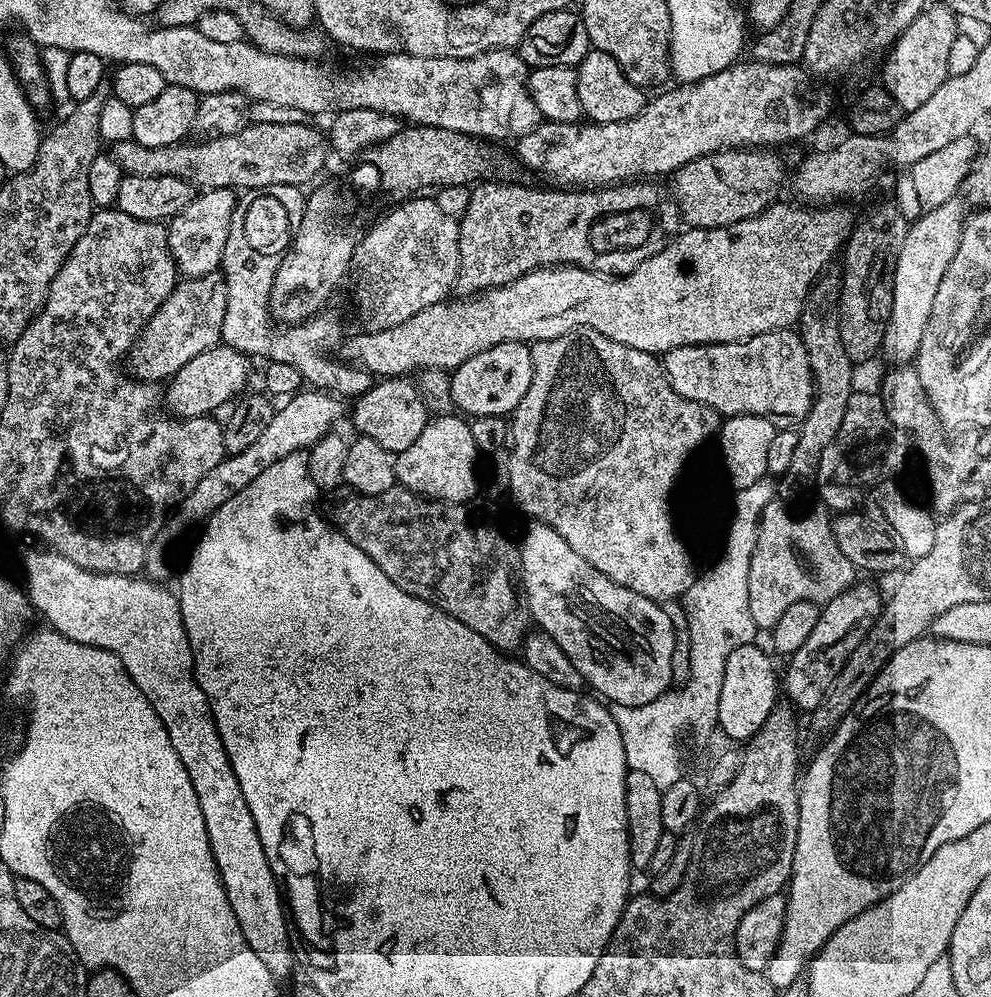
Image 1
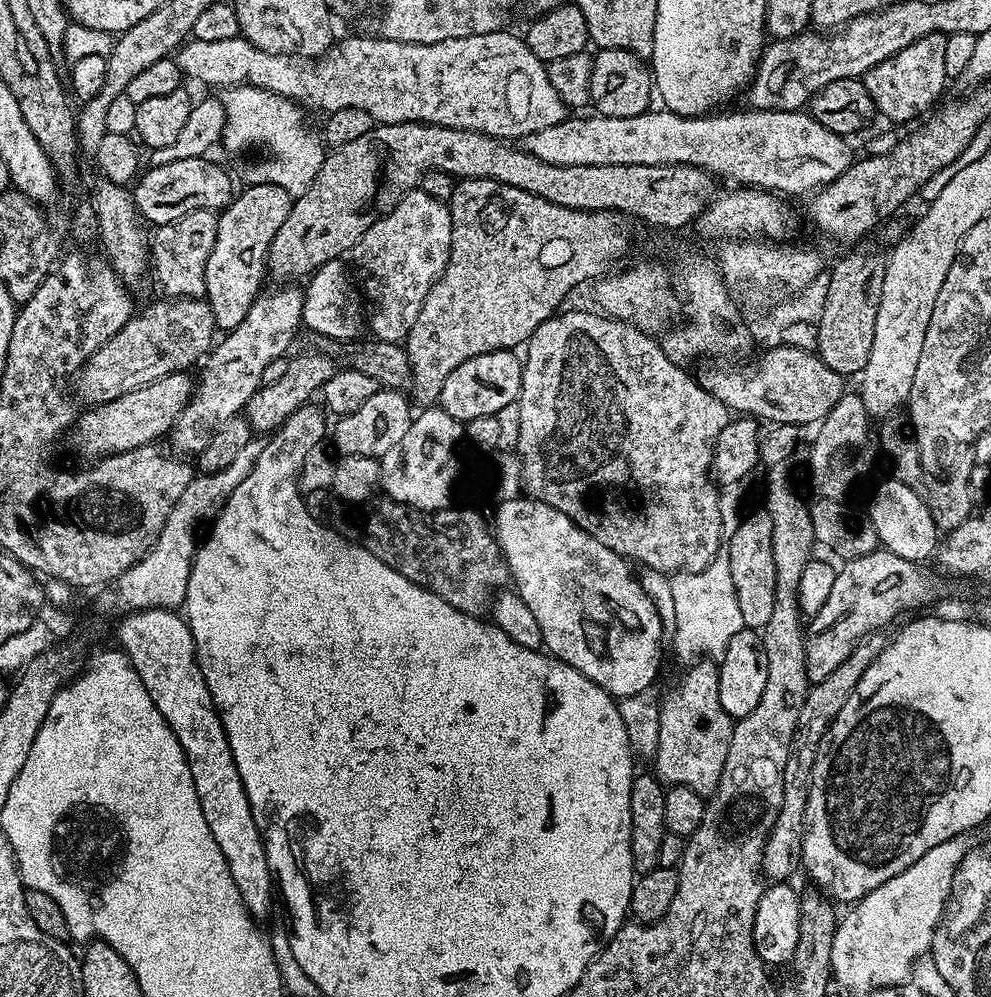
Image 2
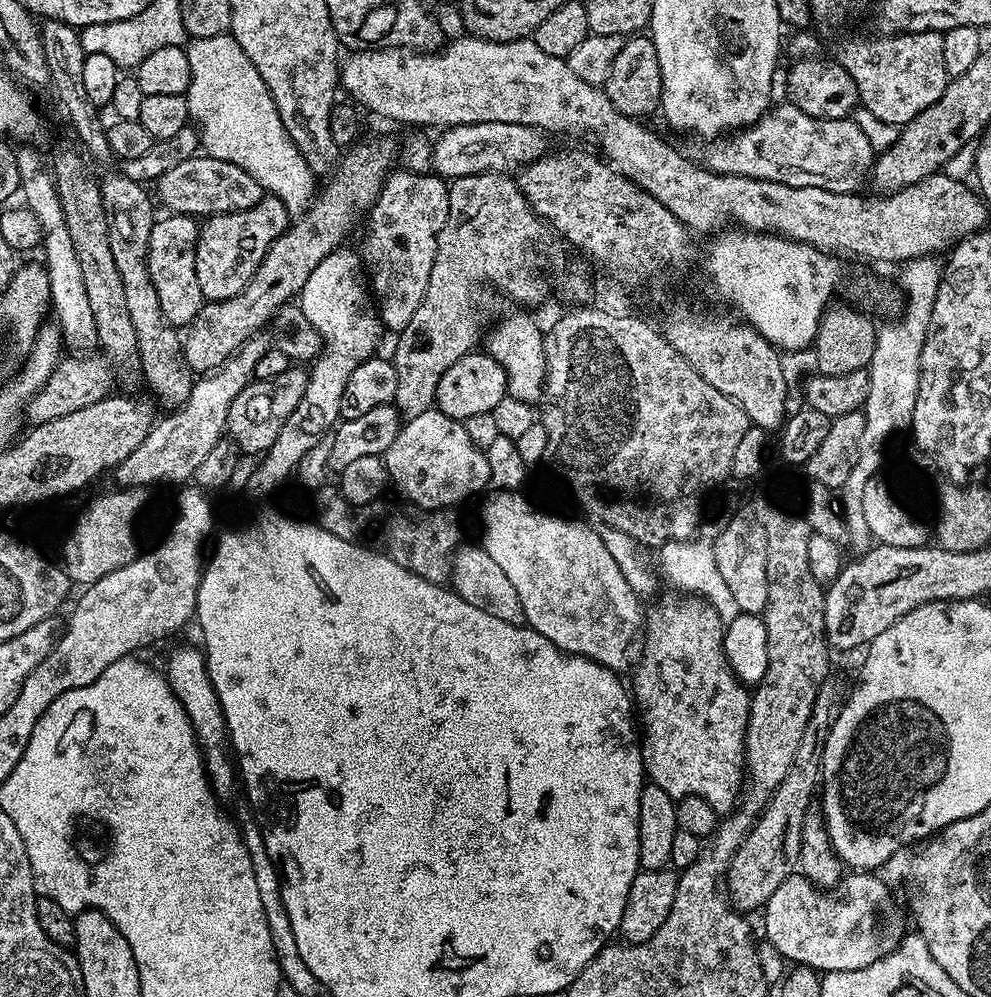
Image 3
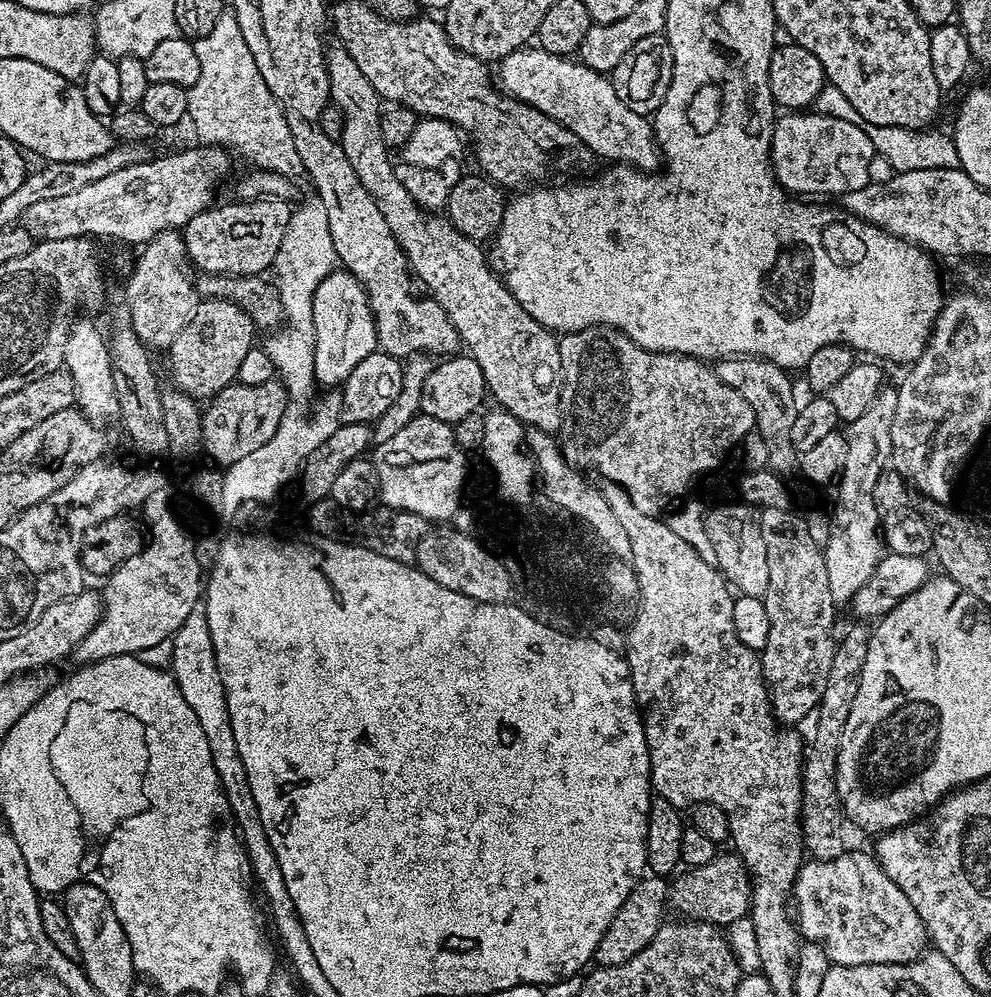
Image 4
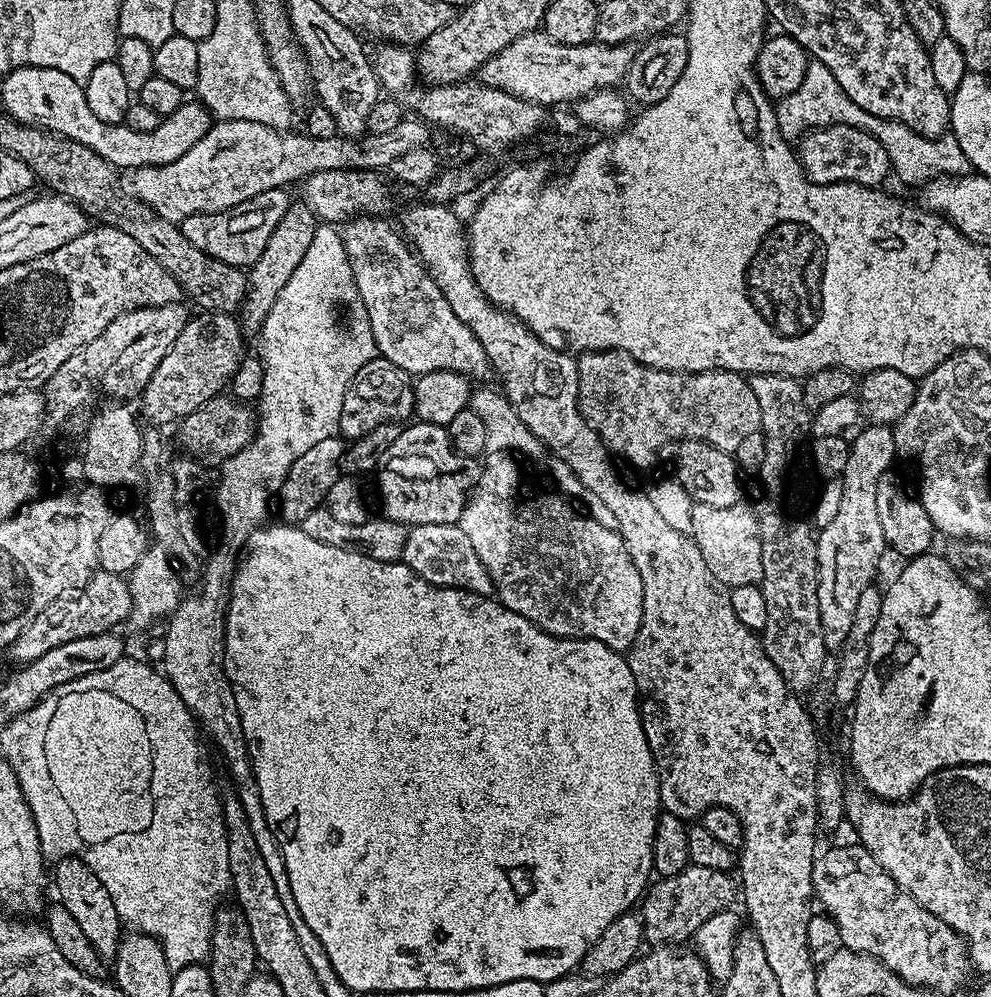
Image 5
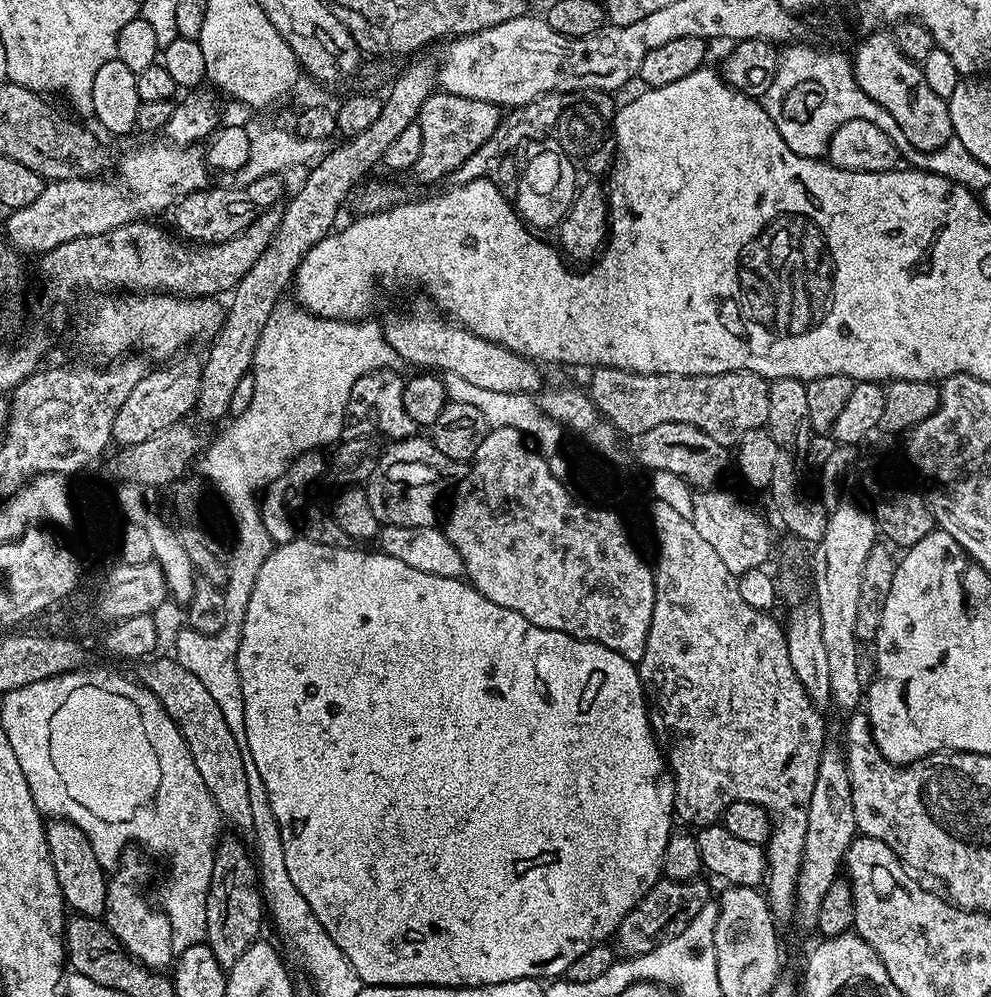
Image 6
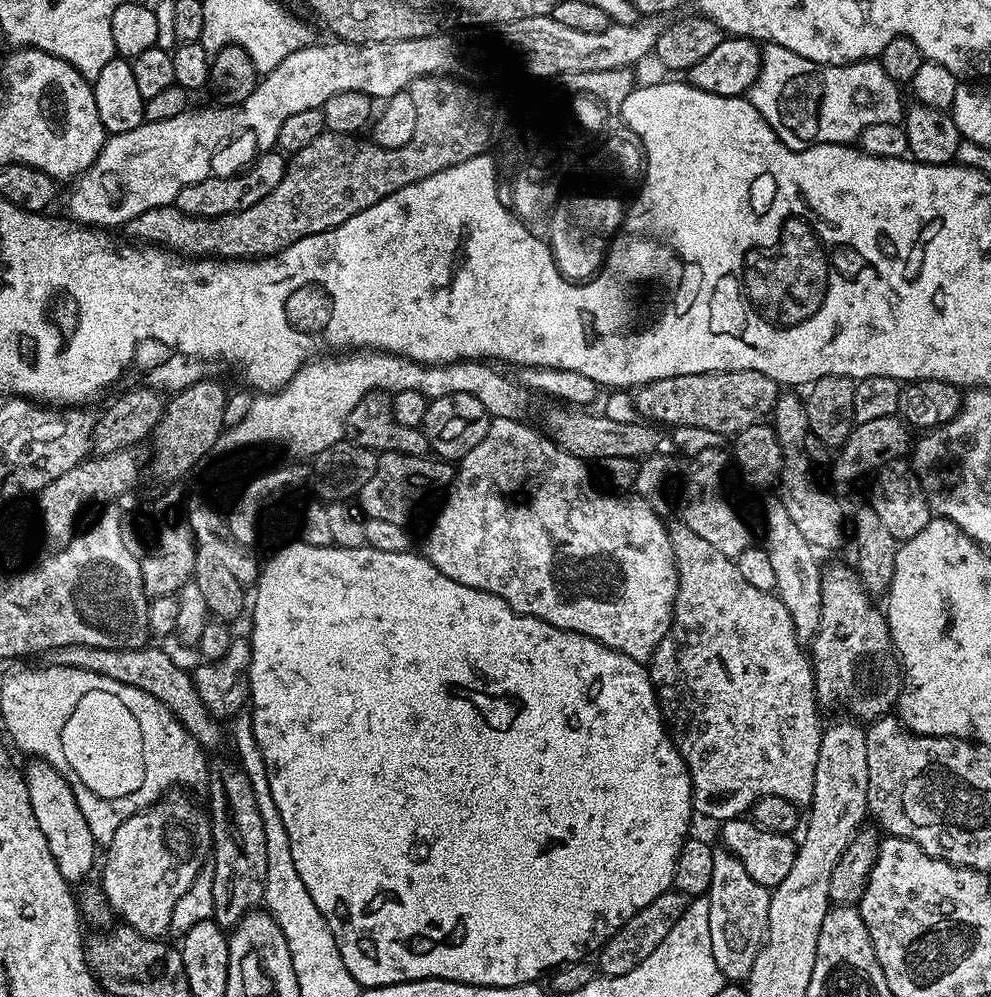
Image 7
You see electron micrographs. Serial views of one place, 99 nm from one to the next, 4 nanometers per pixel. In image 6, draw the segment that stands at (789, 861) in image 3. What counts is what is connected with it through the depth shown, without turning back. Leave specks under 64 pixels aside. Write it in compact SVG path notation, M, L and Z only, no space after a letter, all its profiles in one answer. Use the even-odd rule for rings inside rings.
M697 878L686 882L674 882L661 879L639 902L622 918L618 929L620 948L625 957L641 956L654 950L662 942L674 938L674 934L682 934L690 922L694 922L694 914L702 910L710 902L708 888L703 884L703 879Z

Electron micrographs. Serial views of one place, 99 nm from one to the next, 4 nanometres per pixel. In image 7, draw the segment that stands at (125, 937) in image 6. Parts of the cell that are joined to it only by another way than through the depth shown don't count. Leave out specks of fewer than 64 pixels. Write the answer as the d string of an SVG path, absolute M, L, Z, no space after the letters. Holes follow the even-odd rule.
M165 794L160 797L156 803L143 808L138 814L134 814L130 818L126 818L126 822L122 822L122 826L118 826L118 830L114 830L114 838L110 838L110 842L106 845L105 854L102 856L102 864L104 860L104 880L102 879L102 891L104 898L108 902L108 907L113 913L128 927L138 930L138 934L160 938L167 933L172 926L172 915L174 914L174 906L178 906L178 898L182 898L182 894L186 894L186 890L190 890L190 886L196 880L200 869L205 867L206 861L209 859L212 851L212 822L207 811L204 812L196 804L191 804L184 796L172 796L176 794Z

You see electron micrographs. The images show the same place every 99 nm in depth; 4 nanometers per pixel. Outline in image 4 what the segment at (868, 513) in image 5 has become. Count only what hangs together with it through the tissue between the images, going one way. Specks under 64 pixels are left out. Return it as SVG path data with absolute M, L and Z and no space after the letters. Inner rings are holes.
M891 386L881 388L870 410L866 410L862 418L851 421L844 432L848 443L846 466L842 466L835 485L836 505L830 508L830 538L822 546L826 574L830 578L830 598L836 606L847 605L854 594L866 586L886 552L880 535L878 506L874 506L874 482L878 482L878 474L889 471L892 464L892 427L898 410L896 391Z

